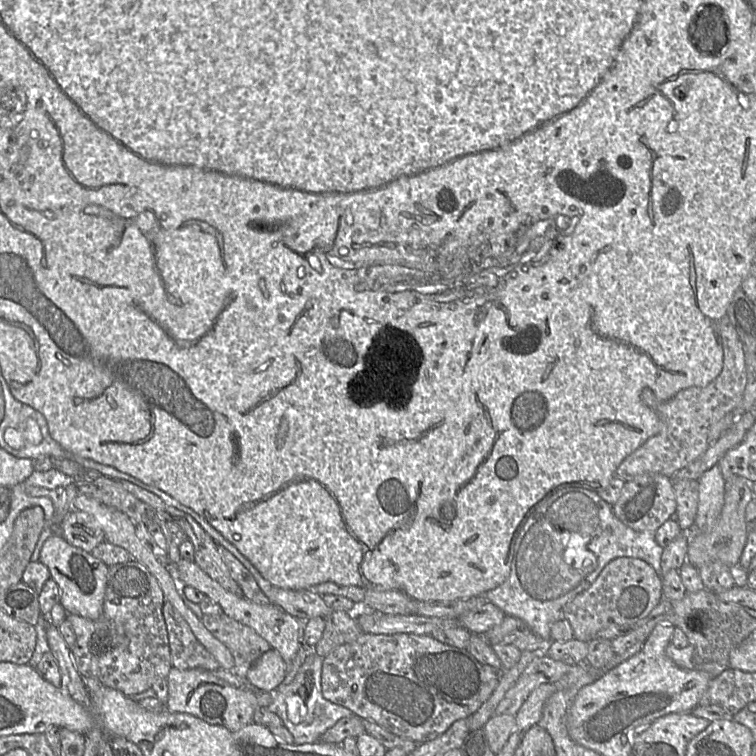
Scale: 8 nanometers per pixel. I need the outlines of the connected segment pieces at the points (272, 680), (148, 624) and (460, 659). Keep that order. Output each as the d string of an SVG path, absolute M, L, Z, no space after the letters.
M269 649L251 665L247 680L259 690L271 693L284 681L286 674L287 665L280 653Z
M130 560L108 568L103 613L97 620L68 614L76 635L72 648L74 664L82 677L96 678L102 686L133 696L150 689L158 679L166 679L172 659L163 617L164 594L148 568Z
M362 633L355 641L339 646L324 658L321 671L321 690L326 700L348 708L354 715L372 721L399 737L409 739L417 744L422 744L444 734L457 720L468 718L477 712L496 689L500 681L500 676L501 671L497 671L490 665L479 662L467 649L449 646L430 635Z

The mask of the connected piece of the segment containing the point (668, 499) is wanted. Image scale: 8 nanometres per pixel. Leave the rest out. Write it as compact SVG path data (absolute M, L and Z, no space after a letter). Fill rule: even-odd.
M646 473L627 481L612 509L615 516L631 529L656 532L676 512L672 477L658 473Z

